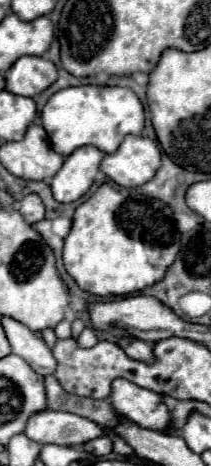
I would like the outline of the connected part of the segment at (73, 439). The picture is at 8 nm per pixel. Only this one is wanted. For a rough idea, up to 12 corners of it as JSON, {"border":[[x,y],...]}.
{"border":[[49,409],[25,435],[43,445],[81,447],[105,435],[85,417]]}

